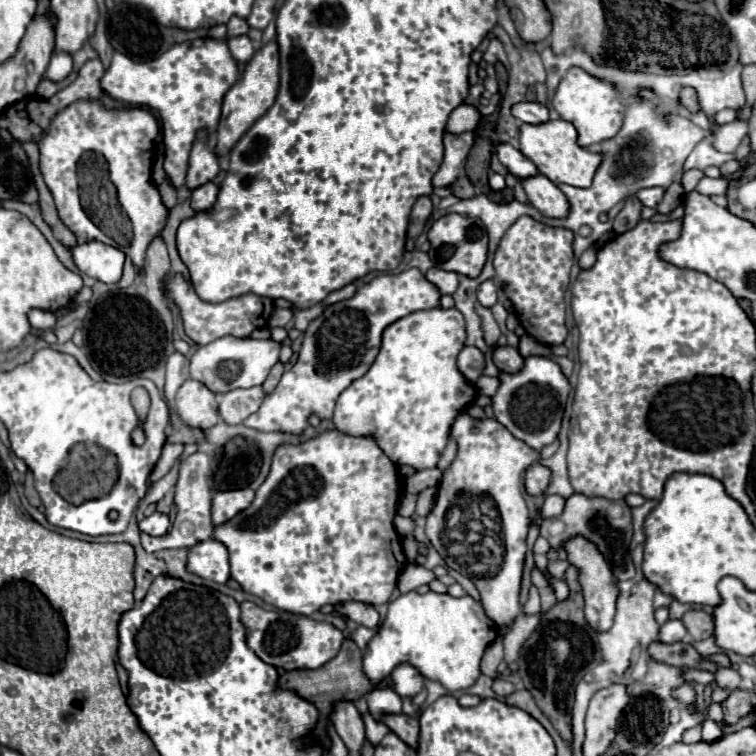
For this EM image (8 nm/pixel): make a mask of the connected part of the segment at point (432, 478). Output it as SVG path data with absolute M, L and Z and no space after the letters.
M434 467L434 469L418 471L418 473L414 473L414 475L406 481L406 491L418 495L418 493L424 491L426 487L438 487L440 479L442 479L442 471L436 469L436 467Z

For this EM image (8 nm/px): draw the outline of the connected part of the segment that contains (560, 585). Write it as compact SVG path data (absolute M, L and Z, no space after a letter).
M544 573L544 577L548 579L550 587L554 589L554 593L556 593L556 599L558 599L558 601L564 601L564 599L568 599L568 595L570 595L570 589L568 589L568 585L566 585L562 579L556 579L556 577L552 577L550 573Z

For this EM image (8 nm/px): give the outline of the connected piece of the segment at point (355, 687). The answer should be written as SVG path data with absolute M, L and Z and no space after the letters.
M346 637L338 655L330 663L326 663L324 667L314 669L314 671L288 671L288 673L284 673L284 689L294 691L298 697L306 699L308 703L312 703L318 709L320 718L316 728L311 732L311 738L315 741L321 741L325 736L328 720L330 720L332 705L342 699L356 701L358 697L366 695L372 689L372 685L362 671L362 651L358 649L358 645L350 637Z

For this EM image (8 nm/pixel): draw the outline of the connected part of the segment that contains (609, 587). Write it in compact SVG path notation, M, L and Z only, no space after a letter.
M574 537L574 539L568 539L564 543L564 549L568 553L568 561L580 569L580 585L584 587L586 591L586 605L584 605L584 617L586 617L586 623L602 633L602 631L608 631L612 627L612 621L614 621L614 609L616 609L616 597L618 597L618 591L616 591L616 581L612 577L612 571L608 567L608 563L604 561L602 553L596 549L594 543L590 543L588 539L584 537Z

